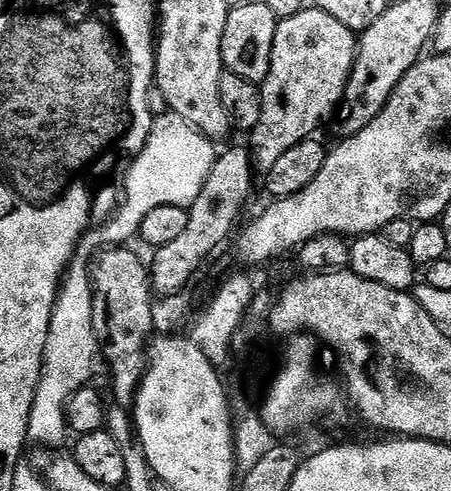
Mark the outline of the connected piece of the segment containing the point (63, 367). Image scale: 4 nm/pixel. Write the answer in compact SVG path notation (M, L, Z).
M173 113L159 114L150 140L146 148L129 164L124 175L124 198L113 216L101 225L91 227L82 235L77 249L67 267L66 274L59 287L58 300L54 303L52 321L48 329L46 352L42 362L42 380L38 382L36 397L30 414L29 438L46 447L58 449L68 434L67 404L70 399L83 387L91 382L94 375L94 366L100 363L100 340L98 331L94 328L94 289L92 284L92 269L90 264L95 260L96 252L113 245L126 245L130 238L137 236L144 225L144 217L152 213L152 209L160 209L160 205L176 205L189 209L200 197L200 189L204 189L204 181L208 181L208 173L212 173L212 165L216 158L215 144L207 139L193 123L187 123L184 117Z

